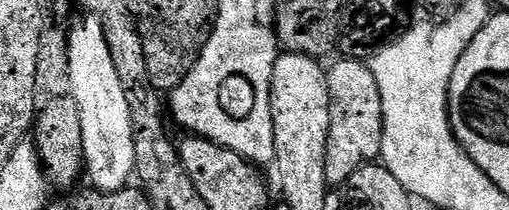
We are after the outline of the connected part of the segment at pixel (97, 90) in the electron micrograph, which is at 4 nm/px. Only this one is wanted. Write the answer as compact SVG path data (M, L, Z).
M87 17L83 24L72 28L69 43L69 81L73 81L73 97L77 97L77 109L81 113L81 137L83 138L83 162L90 186L97 191L122 191L135 175L133 153L133 125L129 113L129 101L121 90L121 80L109 55L103 26L98 19Z

